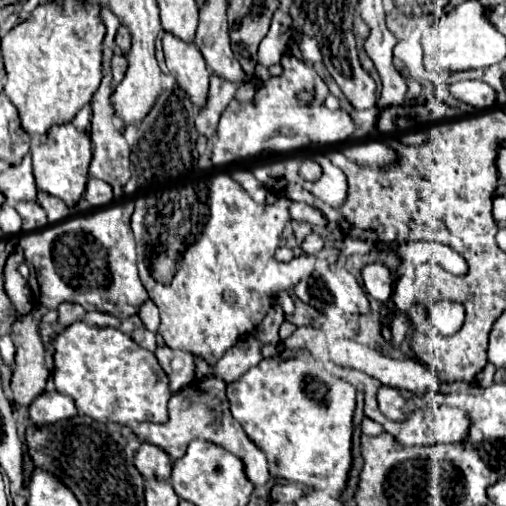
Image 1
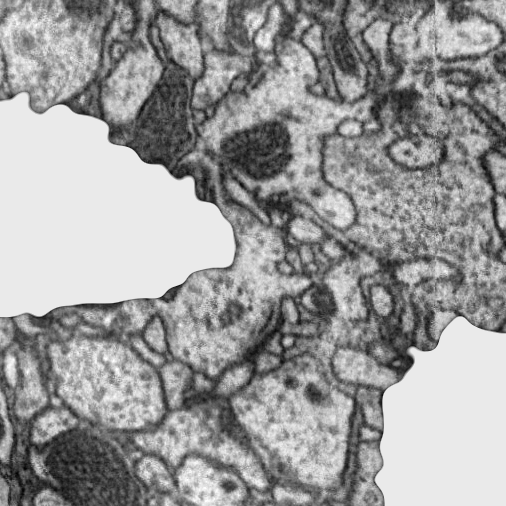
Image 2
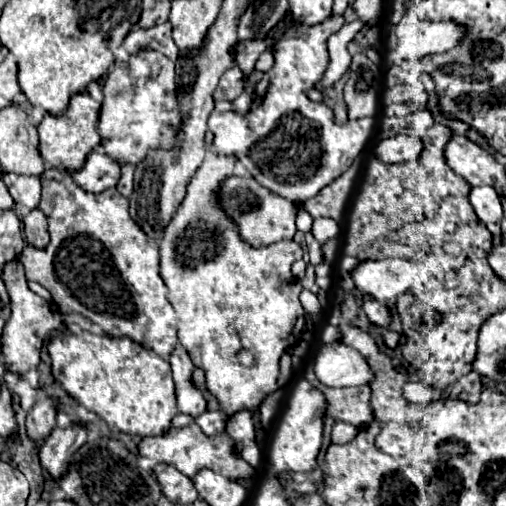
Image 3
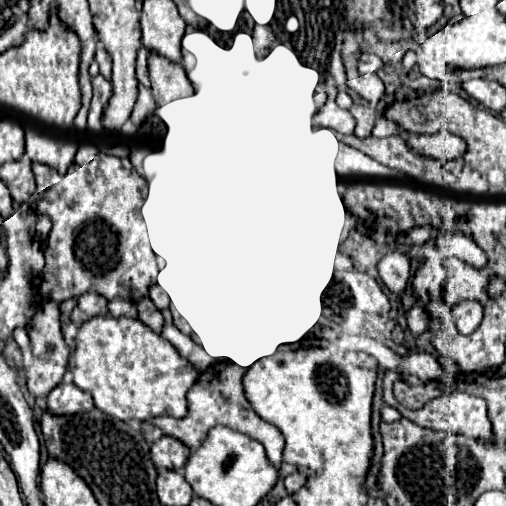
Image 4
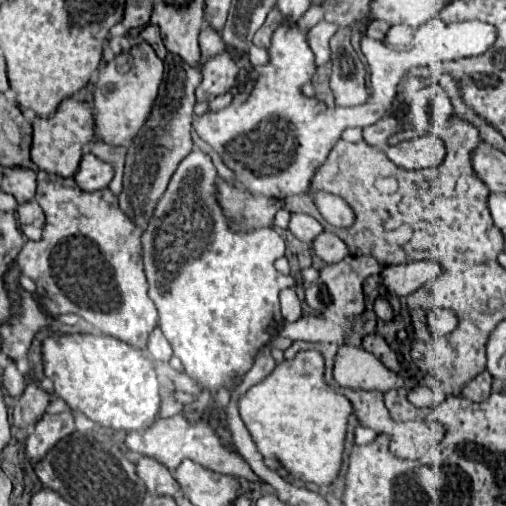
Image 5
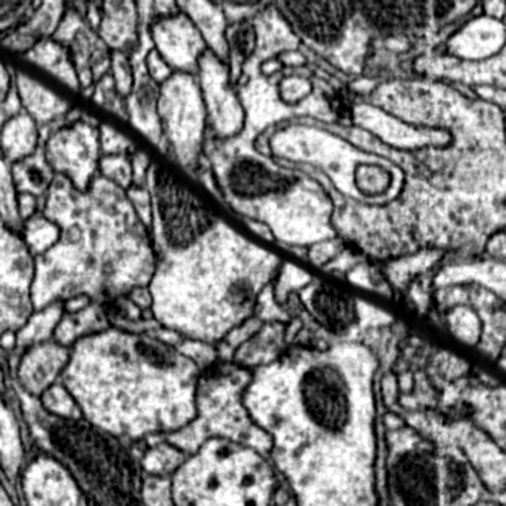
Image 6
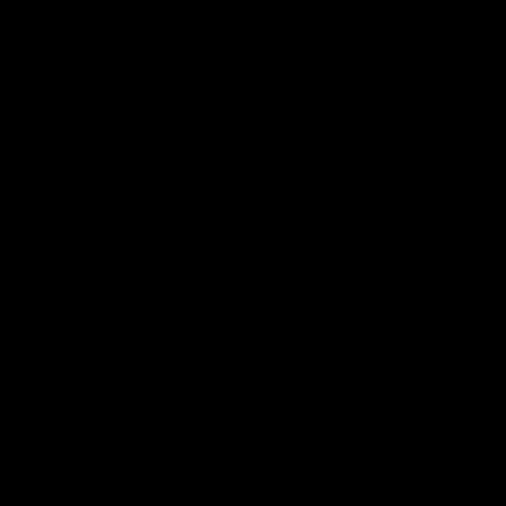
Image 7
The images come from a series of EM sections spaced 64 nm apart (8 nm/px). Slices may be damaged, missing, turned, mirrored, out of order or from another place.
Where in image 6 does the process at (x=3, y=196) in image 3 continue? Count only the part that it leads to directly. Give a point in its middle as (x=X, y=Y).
(x=27, y=205)

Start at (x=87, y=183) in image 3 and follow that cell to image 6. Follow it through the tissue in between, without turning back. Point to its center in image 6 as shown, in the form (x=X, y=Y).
(x=118, y=168)

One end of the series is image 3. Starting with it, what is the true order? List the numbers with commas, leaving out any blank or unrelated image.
3, 5, 2, 1, 4, 6

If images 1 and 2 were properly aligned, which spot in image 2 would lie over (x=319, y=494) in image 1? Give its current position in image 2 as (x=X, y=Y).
(x=320, y=498)

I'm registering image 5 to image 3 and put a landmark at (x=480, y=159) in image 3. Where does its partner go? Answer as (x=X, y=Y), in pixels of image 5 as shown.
(x=497, y=164)

